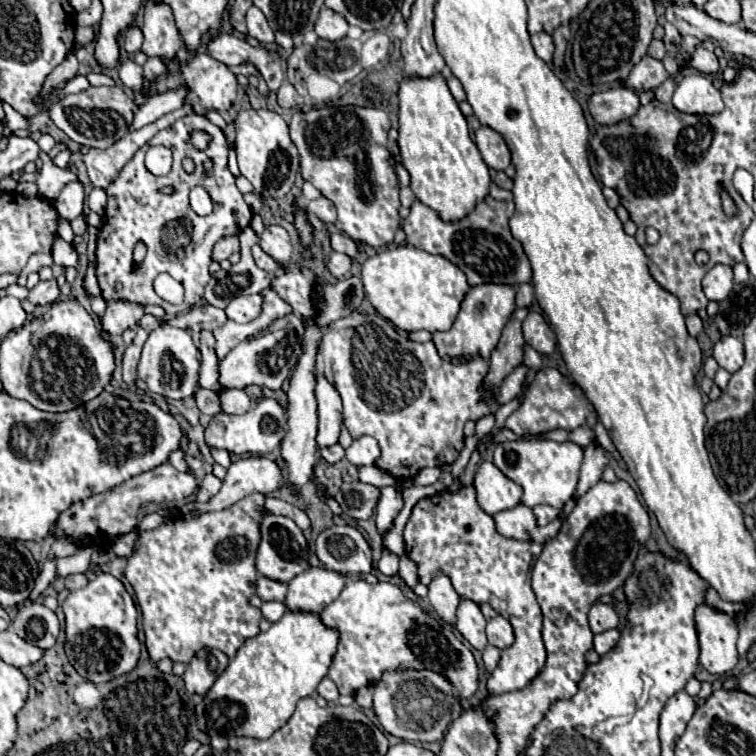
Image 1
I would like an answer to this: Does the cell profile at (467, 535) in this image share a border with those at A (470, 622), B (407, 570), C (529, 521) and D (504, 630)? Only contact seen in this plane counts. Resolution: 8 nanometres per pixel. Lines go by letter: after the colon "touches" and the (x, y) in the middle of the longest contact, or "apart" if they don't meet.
A: touches (470, 599)
B: touches (414, 563)
C: touches (512, 537)
D: touches (511, 627)

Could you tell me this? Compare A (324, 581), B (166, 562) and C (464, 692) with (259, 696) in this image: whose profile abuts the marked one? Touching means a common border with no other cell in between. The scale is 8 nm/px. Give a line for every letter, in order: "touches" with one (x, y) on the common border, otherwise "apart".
A: touches (304, 611)
B: touches (243, 644)
C: touches (337, 642)

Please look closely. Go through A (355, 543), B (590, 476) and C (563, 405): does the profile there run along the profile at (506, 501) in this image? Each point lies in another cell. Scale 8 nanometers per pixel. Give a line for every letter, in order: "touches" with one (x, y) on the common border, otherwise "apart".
A: apart
B: apart
C: apart

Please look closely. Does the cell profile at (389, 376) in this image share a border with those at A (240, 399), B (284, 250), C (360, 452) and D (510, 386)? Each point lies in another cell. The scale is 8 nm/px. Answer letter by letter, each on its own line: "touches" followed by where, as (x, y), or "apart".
A: apart
B: apart
C: touches (376, 441)
D: touches (497, 398)

